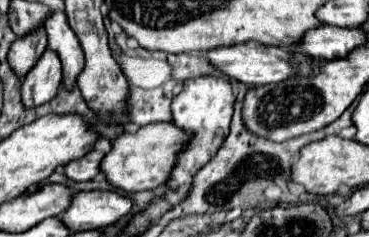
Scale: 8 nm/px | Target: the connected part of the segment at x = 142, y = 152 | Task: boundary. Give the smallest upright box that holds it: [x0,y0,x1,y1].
[101,122,191,192]

